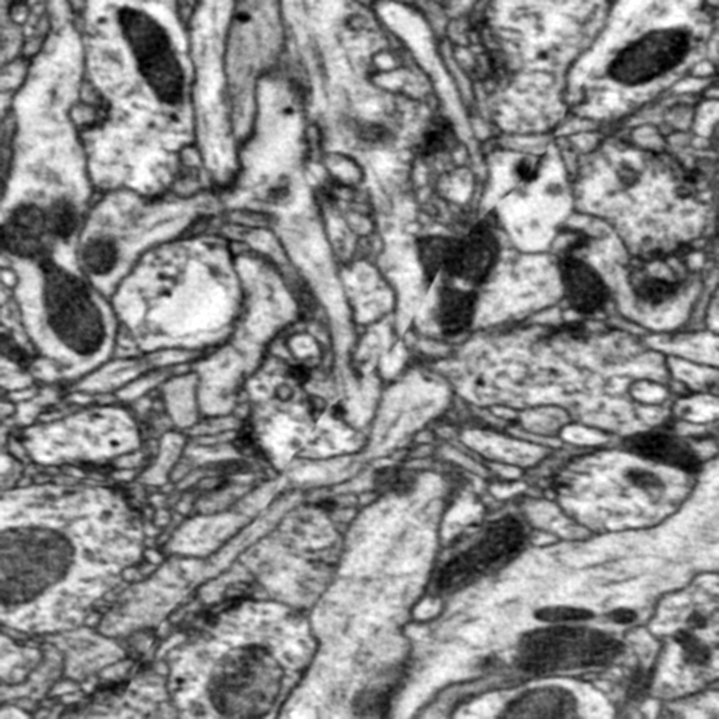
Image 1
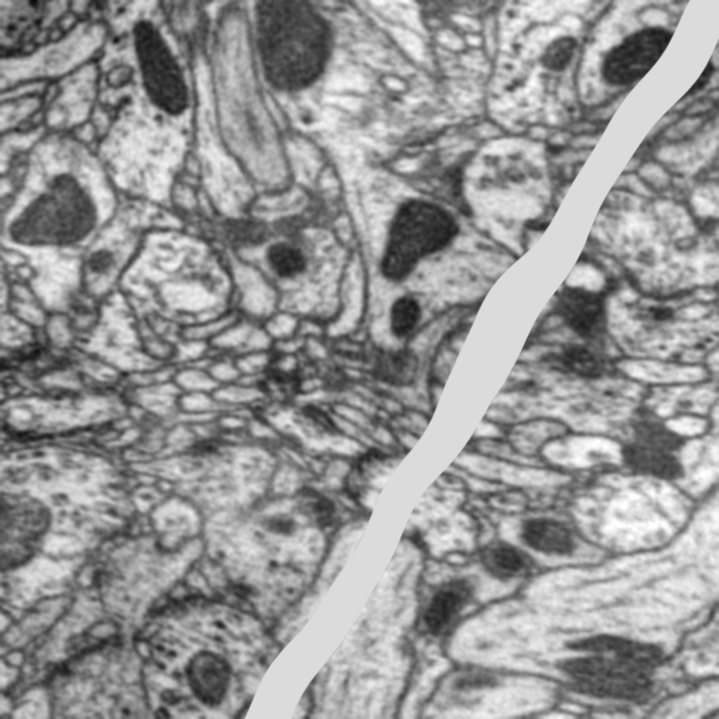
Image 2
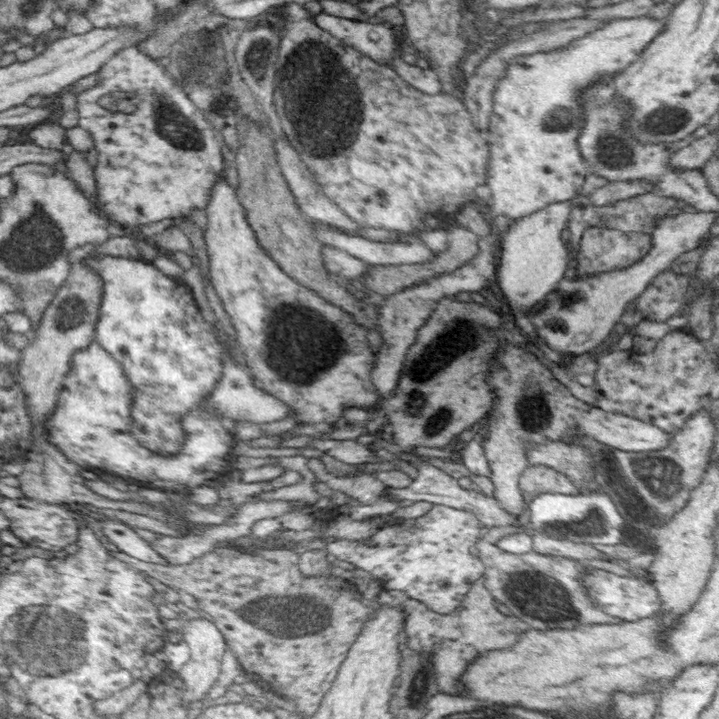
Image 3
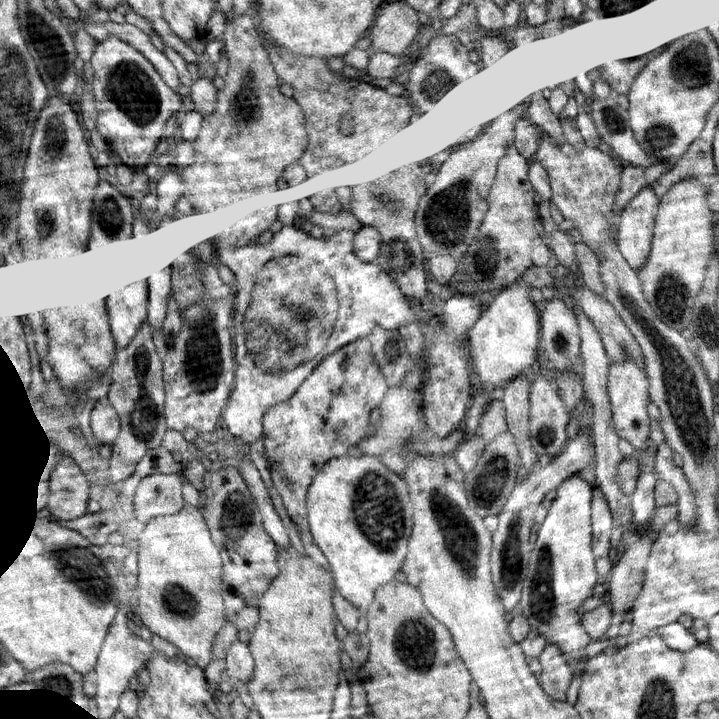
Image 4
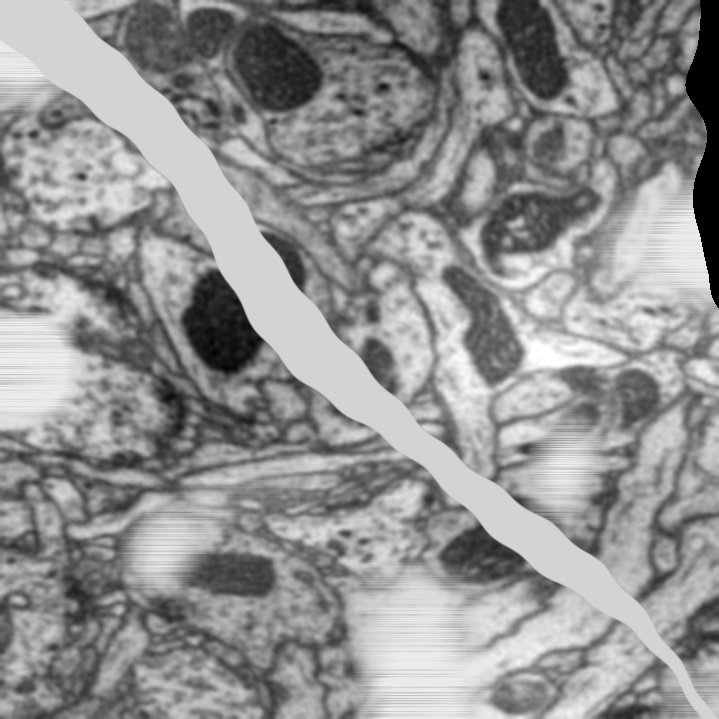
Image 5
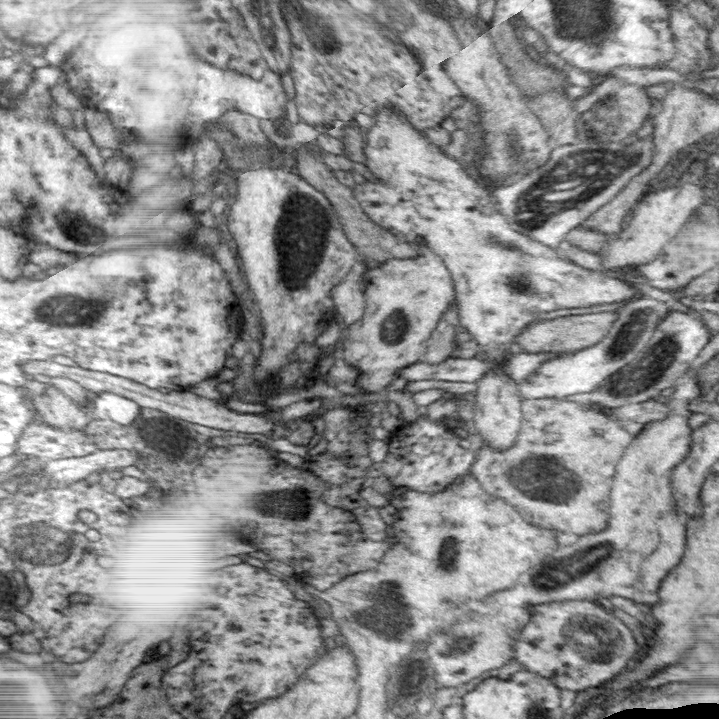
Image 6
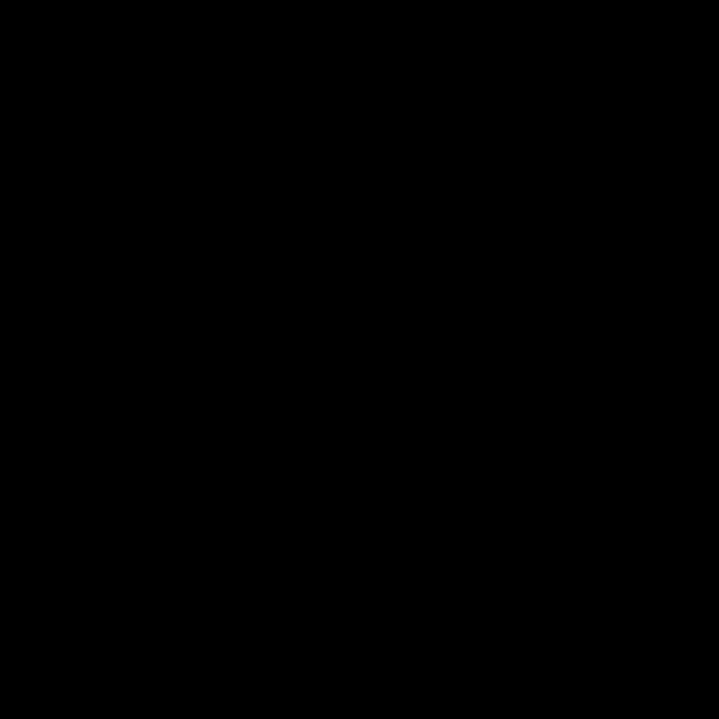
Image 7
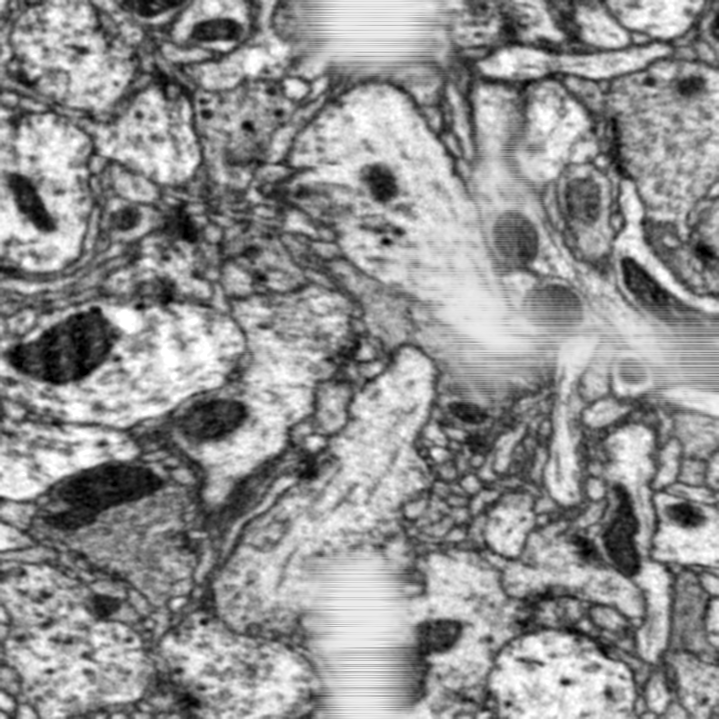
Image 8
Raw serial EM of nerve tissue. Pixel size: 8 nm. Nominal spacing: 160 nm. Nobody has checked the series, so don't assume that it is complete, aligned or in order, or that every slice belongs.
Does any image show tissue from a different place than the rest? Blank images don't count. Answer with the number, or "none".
4

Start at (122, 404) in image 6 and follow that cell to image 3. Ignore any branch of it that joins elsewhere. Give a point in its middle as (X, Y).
(128, 541)

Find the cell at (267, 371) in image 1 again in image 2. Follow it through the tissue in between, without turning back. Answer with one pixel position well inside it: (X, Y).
(310, 430)

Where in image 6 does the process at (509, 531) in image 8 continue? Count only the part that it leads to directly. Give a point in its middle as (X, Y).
(499, 414)

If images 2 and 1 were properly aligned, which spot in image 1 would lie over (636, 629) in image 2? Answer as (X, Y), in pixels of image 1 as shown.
(610, 595)

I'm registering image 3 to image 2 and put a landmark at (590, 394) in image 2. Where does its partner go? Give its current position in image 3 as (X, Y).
(581, 454)

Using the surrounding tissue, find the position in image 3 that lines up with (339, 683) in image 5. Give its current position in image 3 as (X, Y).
(394, 715)

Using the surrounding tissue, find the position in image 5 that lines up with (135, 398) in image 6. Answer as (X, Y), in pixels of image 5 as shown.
(77, 475)

